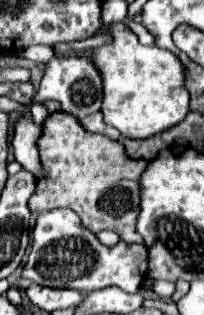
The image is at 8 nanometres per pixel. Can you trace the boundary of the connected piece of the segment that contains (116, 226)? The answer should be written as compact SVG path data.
M51 113L45 119L37 145L41 163L49 175L37 181L37 189L29 201L31 211L69 207L81 217L89 231L99 233L111 229L125 243L145 245L143 237L135 231L135 221L139 213L139 177L147 161L129 159L119 141L87 133L81 123L67 113Z

